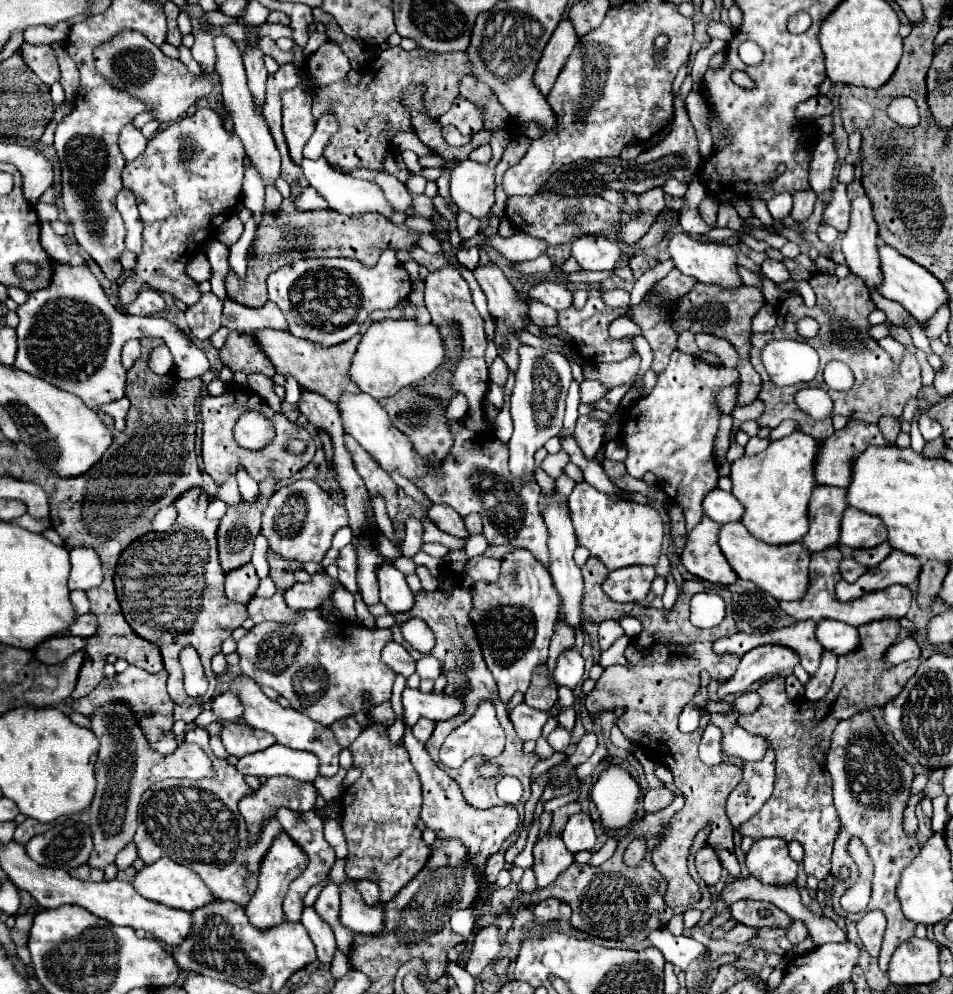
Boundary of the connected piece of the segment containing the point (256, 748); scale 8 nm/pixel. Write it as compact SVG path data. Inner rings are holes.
M240 722L226 724L220 738L222 738L228 754L232 754L236 758L260 752L260 750L276 744L276 738L272 734L262 732L262 730L254 730L252 726L240 724Z

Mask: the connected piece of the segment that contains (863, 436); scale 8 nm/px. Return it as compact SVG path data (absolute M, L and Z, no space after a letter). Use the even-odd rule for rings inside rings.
M850 420L844 430L838 430L832 438L822 440L822 448L818 452L818 466L814 470L818 484L848 488L852 478L852 464L858 458L858 454L862 454L868 446L888 446L888 442L884 440L876 424L868 424L862 420Z

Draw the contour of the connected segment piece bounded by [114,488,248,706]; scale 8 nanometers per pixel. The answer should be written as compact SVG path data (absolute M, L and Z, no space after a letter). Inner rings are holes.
M190 488L178 496L178 520L164 534L146 534L138 542L130 544L120 560L114 574L118 602L130 628L144 640L158 644L164 660L164 668L170 672L168 694L174 704L206 704L214 698L216 678L210 670L210 660L220 652L220 644L232 634L234 628L242 626L248 618L246 606L232 606L224 596L224 572L218 560L218 522L206 518L210 496L202 488ZM194 646L210 690L204 698L194 700L186 696L182 686L180 650Z

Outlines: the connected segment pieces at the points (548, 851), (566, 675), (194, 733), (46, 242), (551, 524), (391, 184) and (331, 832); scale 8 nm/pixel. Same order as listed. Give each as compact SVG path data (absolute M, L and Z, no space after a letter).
M546 830L546 834L534 844L536 888L542 890L550 886L572 862L572 854L566 850L560 834L550 834L550 830Z
M572 648L560 652L554 668L554 678L560 686L576 688L576 684L582 680L584 674L584 658L580 652L574 652Z
M190 726L184 740L186 742L208 742L208 732L200 726Z
M44 222L44 224L42 224L40 242L42 242L42 248L44 248L56 262L60 262L60 264L70 264L70 266L82 264L82 260L80 260L78 254L70 254L70 252L68 252L68 246L66 246L64 238L58 236L58 234L52 230L50 222Z
M552 494L546 496L548 498L548 510L544 512L544 522L546 522L546 528L550 530L550 540L548 540L548 546L550 546L550 576L554 580L554 588L558 590L558 594L562 596L562 604L560 604L560 616L564 622L568 622L572 628L580 626L582 620L578 616L580 612L580 602L582 602L582 574L580 574L580 568L576 566L574 562L574 550L576 550L576 534L574 534L574 526L572 526L572 520L570 520L570 514L568 514L568 508L562 508Z
M356 168L352 172L346 172L346 170L340 170L344 174L350 174L352 178L364 178L364 180L370 180L370 182L376 182L384 194L386 194L386 200L392 204L394 210L400 210L404 212L410 204L412 204L412 198L408 194L408 188L396 178L396 176L390 176L386 172L378 172L378 170L366 170L366 168Z
M334 804L334 812L330 812L330 820L324 822L324 838L334 848L336 858L346 858L348 856L346 840L342 836L342 828L338 828L338 820L340 820L340 814L338 814L336 804Z

